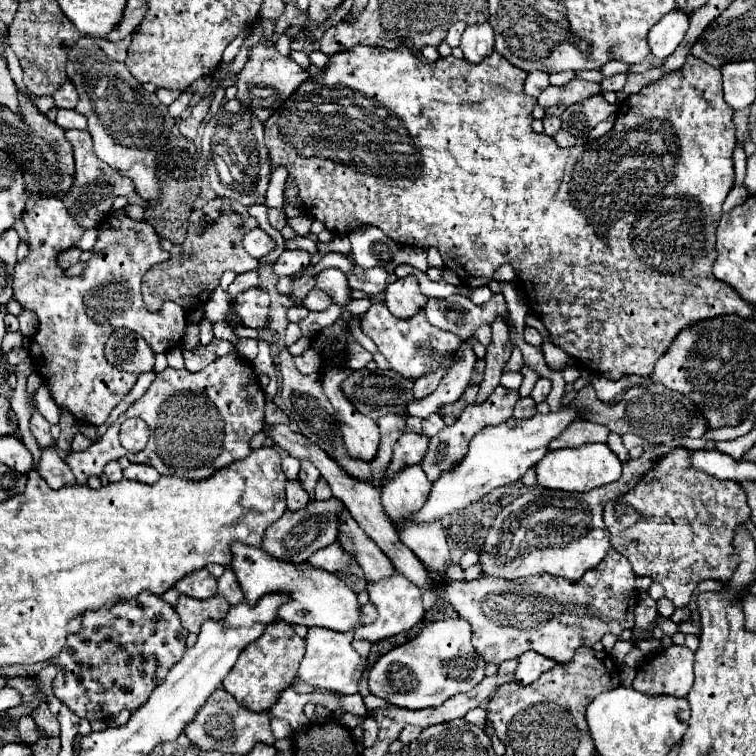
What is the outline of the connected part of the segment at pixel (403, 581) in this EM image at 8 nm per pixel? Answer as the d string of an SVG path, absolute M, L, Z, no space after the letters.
M393 573L391 577L385 577L377 583L367 585L367 593L369 593L369 603L377 609L377 619L371 625L355 629L355 639L367 639L367 641L375 643L385 637L409 631L413 625L417 625L421 621L421 617L425 613L423 605L421 605L421 589L417 589L417 585L413 585L401 573Z

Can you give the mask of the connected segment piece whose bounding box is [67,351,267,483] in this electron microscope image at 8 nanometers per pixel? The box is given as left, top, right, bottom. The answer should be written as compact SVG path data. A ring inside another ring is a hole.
M237 351L219 357L217 361L213 361L211 365L207 365L203 371L199 373L189 373L185 369L171 369L167 367L163 373L157 375L157 379L151 383L151 387L147 389L147 393L135 401L125 415L121 415L114 423L107 429L107 433L89 449L85 451L73 451L67 457L67 465L71 467L73 475L77 477L77 483L87 483L89 475L101 475L103 467L119 457L127 457L131 463L143 463L143 465L151 465L155 467L161 475L173 475L173 477L181 477L187 481L199 481L199 479L207 479L211 477L215 471L229 467L231 463L235 463L237 459L245 459L251 453L249 441L255 433L259 433L265 425L263 415L265 415L265 393L257 383L257 373L251 369L251 365L239 361L243 359ZM129 417L139 417L143 419L149 429L149 441L145 445L143 451L139 453L129 453L127 449L123 449L120 443L119 431L123 421Z

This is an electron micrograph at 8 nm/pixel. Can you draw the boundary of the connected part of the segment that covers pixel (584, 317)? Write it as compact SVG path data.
M357 45L357 47L349 49L349 51L335 53L333 57L329 57L329 67L325 69L325 73L317 75L317 77L311 79L309 83L303 83L303 85L301 85L301 87L283 103L283 105L281 105L281 109L279 109L277 113L273 113L273 115L265 121L265 139L267 139L269 153L271 153L271 167L283 165L283 167L289 169L289 175L295 175L297 187L299 187L299 197L301 197L301 201L303 201L305 213L307 213L309 217L313 217L313 219L319 219L329 231L333 231L333 233L337 233L337 235L347 235L349 231L353 231L355 227L361 227L361 225L373 225L373 227L383 229L393 241L397 241L397 243L401 243L403 246L419 247L419 249L437 247L439 253L441 253L441 257L443 257L443 261L445 261L445 267L451 269L451 271L455 271L457 277L461 279L461 283L467 285L467 287L471 287L471 289L481 287L481 285L489 285L493 273L495 273L501 265L509 263L509 265L515 269L517 279L521 281L521 287L519 287L519 289L521 289L521 293L525 295L525 299L527 299L527 303L529 303L529 309L545 323L545 327L547 327L547 331L549 331L549 341L551 341L553 345L557 345L559 349L563 349L567 355L571 355L571 357L577 361L577 365L579 365L581 369L587 369L587 371L591 371L591 373L599 373L599 375L603 375L603 377L607 377L607 379L621 379L621 377L625 377L625 375L649 375L649 373L653 371L657 359L659 359L663 353L669 351L669 345L675 341L677 333L681 333L681 329L687 329L689 325L693 325L693 323L697 323L697 321L711 319L711 317L719 317L719 315L731 315L731 313L735 313L735 315L739 315L739 317L751 317L755 307L749 305L749 303L745 305L745 301L741 301L741 297L735 293L735 289L731 289L727 283L715 279L713 273L711 273L713 261L715 261L715 257L717 257L717 253L715 253L715 229L717 229L719 219L721 219L721 215L723 215L721 205L723 205L723 201L725 201L725 197L727 197L727 193L731 191L733 181L735 181L735 171L733 171L733 149L735 149L735 143L737 143L735 125L733 125L733 109L729 109L729 105L727 105L725 99L723 99L721 71L719 71L719 69L713 69L713 65L705 65L705 61L701 61L701 59L697 59L697 57L693 57L693 55L689 55L687 61L685 61L685 65L683 65L681 69L667 73L665 77L661 77L661 79L655 81L653 85L647 85L645 89L641 89L637 95L627 97L627 99L621 103L621 107L619 107L615 127L613 127L607 135L595 139L595 143L593 143L593 141L577 143L575 147L569 147L569 149L559 149L551 137L547 137L547 135L543 135L543 133L539 135L539 133L535 133L535 131L531 129L531 123L533 123L531 111L533 111L533 105L537 103L537 99L533 99L533 97L529 97L529 95L523 93L525 77L527 77L527 73L521 73L521 69L513 69L513 65L509 65L509 61L505 61L505 57L497 55L495 51L493 51L493 55L489 55L485 61L481 61L481 63L475 65L475 63L469 63L467 59L455 59L455 57L441 57L437 63L429 63L429 61L425 61L419 53L413 53L413 51L409 51L409 49L395 49L395 51L389 51L389 49L379 49L379 47Z

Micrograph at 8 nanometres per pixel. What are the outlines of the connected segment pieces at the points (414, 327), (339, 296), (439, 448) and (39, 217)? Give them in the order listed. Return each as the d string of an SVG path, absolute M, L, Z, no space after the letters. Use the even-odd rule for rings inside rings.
M373 303L369 307L361 323L361 331L373 339L379 353L383 353L383 357L387 359L389 369L401 373L401 377L411 377L411 379L431 373L433 369L443 365L449 357L453 357L461 347L461 339L453 337L453 333L433 329L433 325L425 321L425 313L419 311L413 319L397 319L389 313L385 303Z
M323 269L317 275L317 289L325 291L331 299L335 299L335 305L345 307L353 297L351 297L351 287L347 283L347 275L339 269Z
M499 385L483 405L475 405L475 403L469 405L451 427L445 427L445 429L441 429L441 433L431 437L429 449L419 463L425 471L425 475L429 477L429 481L433 483L441 473L445 473L445 469L453 469L453 465L457 465L457 461L461 461L461 457L465 457L469 441L475 437L475 433L479 433L487 425L499 425L499 423L507 421L513 415L513 407L515 407L517 401L519 401L517 391L511 391L511 389L505 389L505 387Z
M47 197L39 199L33 209L23 215L29 233L29 257L15 265L13 291L17 301L39 317L39 329L31 339L31 359L39 375L45 377L55 403L69 409L79 421L103 425L111 409L137 381L137 375L123 373L105 359L103 345L109 333L119 327L139 331L153 353L167 353L181 343L187 317L185 309L171 301L157 313L145 309L141 279L153 265L167 261L169 253L159 247L159 235L147 221L135 221L123 209L113 209L101 221L99 243L95 243L93 257L85 263L85 271L79 277L65 277L63 269L57 267L61 247L69 243L67 237L59 235L59 231L67 231L61 211L63 201ZM75 339L79 347L73 347Z

